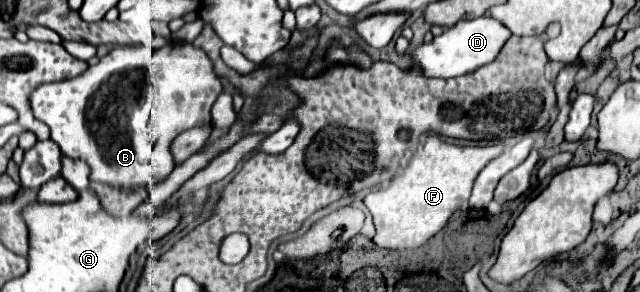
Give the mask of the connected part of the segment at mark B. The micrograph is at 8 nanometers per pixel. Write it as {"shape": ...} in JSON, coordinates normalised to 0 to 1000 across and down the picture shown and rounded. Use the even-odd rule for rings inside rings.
{"shape":[[[264,144],[248,171],[183,158],[127,260],[58,295],[45,349],[52,390],[77,432],[80,479],[89,486],[95,521],[139,562],[142,616],[186,644],[214,644],[242,637],[264,603],[270,568],[261,568],[261,507],[283,452],[330,425],[330,363],[345,315],[348,288],[314,164],[289,144]]]}

